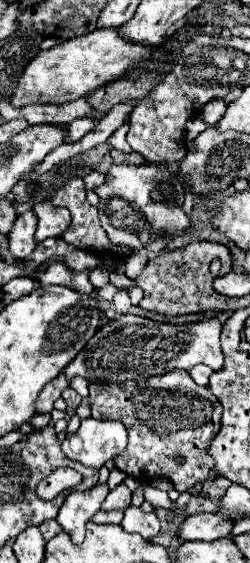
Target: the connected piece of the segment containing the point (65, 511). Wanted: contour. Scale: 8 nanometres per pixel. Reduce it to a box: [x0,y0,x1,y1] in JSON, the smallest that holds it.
[57,485,109,543]

